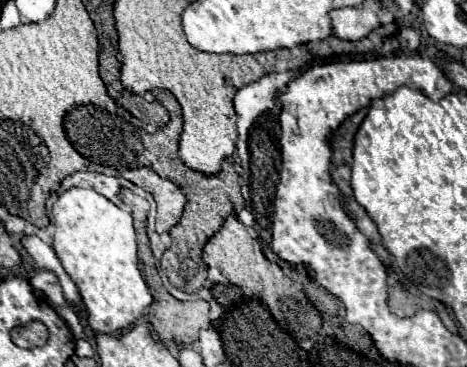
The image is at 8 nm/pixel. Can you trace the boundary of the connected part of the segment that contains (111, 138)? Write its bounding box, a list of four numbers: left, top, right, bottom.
[65,104,245,292]

